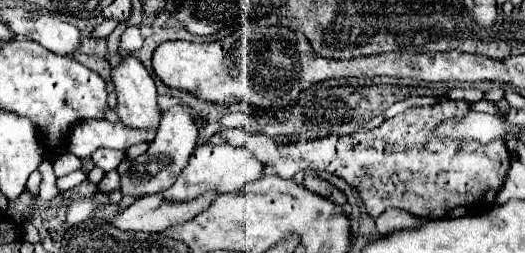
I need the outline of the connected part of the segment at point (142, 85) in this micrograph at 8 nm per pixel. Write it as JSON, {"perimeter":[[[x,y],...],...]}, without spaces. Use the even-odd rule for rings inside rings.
{"perimeter":[[[125,56],[123,62],[111,70],[111,78],[115,84],[115,94],[117,94],[117,114],[121,122],[129,128],[137,130],[153,130],[157,132],[159,120],[161,120],[161,110],[157,106],[157,88],[145,66],[135,58],[135,56]]]}

